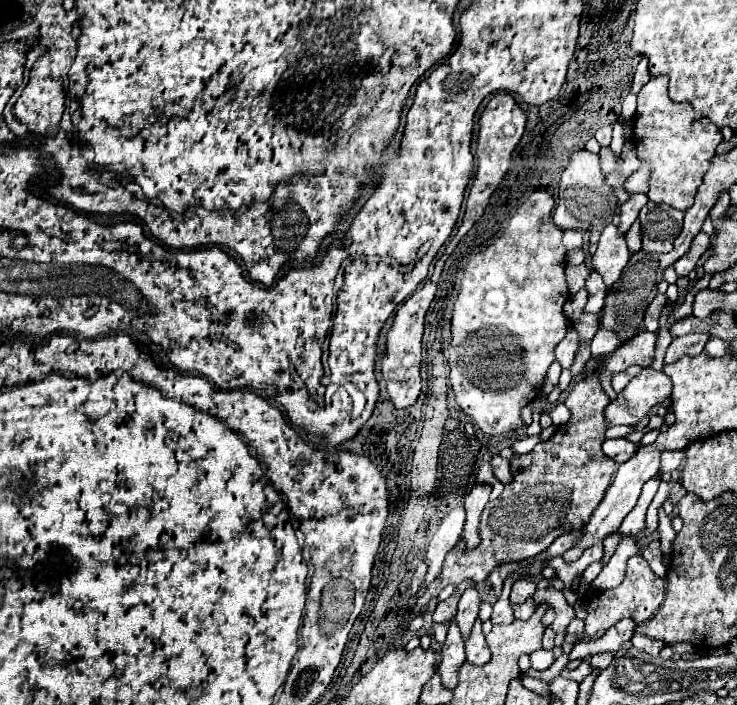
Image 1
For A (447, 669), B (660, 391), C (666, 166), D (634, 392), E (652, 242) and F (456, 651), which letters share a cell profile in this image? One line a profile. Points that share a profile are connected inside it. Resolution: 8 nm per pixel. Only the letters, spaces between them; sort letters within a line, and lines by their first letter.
A F
B D
C
E

